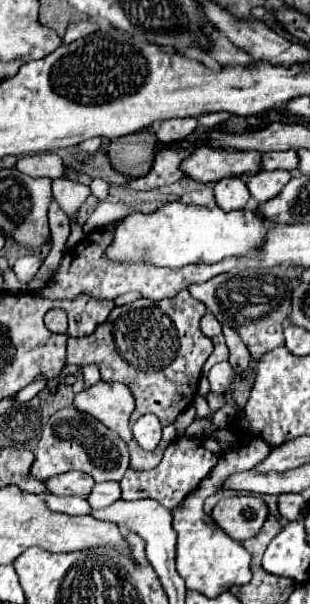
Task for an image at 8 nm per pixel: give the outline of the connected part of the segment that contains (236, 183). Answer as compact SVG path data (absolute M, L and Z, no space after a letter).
M222 178L214 186L214 194L216 194L218 208L222 208L224 212L242 210L250 202L250 192L242 178Z

